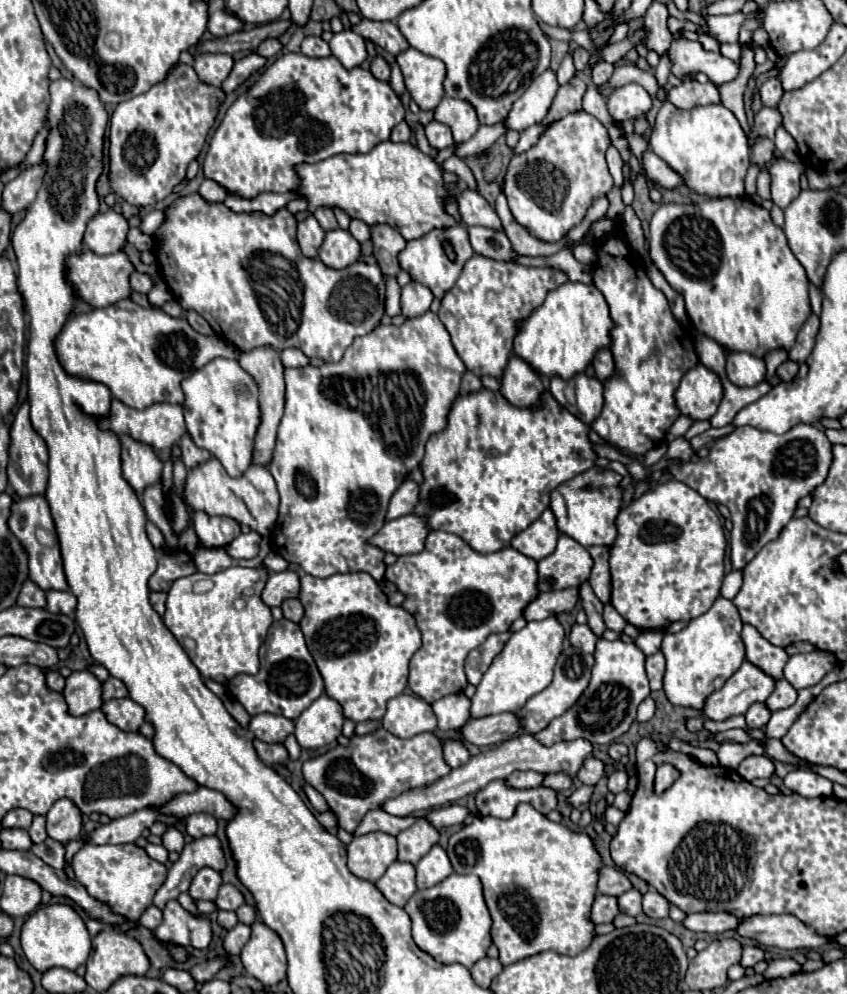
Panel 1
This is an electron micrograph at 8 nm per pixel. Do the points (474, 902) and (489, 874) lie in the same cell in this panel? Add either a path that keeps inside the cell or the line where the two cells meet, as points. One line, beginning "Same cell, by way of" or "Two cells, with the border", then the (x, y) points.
Two cells, with the border (455, 872), (461, 874), (474, 874), (480, 878), (481, 884), (483, 885), (483, 896), (493, 921), (491, 926), (491, 938), (493, 944)

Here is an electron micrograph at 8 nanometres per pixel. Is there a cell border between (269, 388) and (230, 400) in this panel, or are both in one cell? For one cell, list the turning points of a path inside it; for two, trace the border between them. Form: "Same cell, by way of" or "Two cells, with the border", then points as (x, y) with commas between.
Two cells, with the border (253, 463), (255, 455), (256, 433), (258, 432), (260, 423), (262, 422), (262, 412), (260, 411), (259, 404), (259, 387), (257, 381), (255, 380)

